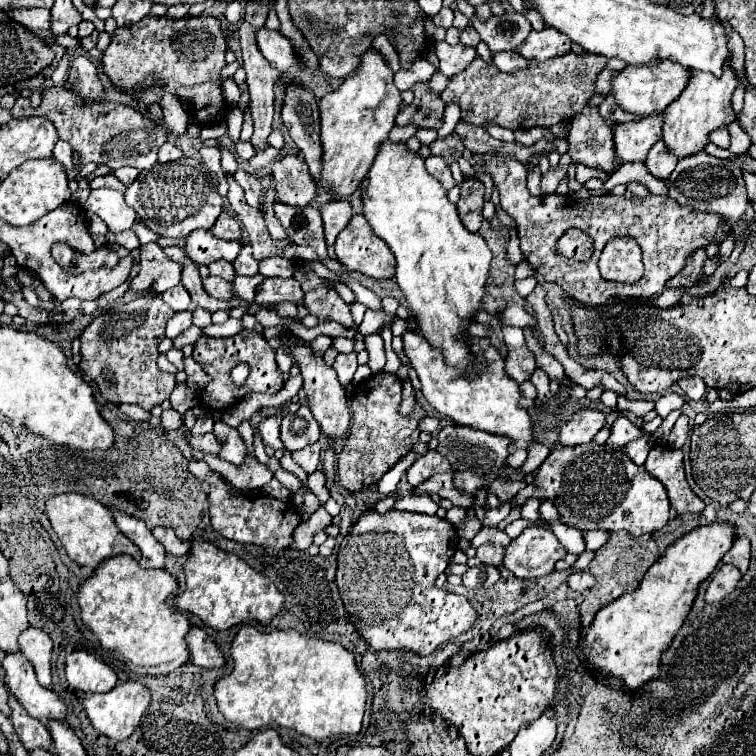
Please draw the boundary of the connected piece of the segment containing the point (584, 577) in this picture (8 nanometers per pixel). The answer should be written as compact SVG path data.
M589 570L573 572L573 574L567 578L567 584L569 584L569 588L573 588L573 590L577 590L577 592L583 592L583 590L589 590L589 588L595 584L595 578L591 576Z

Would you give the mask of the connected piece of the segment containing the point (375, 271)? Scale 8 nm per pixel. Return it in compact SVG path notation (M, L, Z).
M355 214L337 236L335 254L349 270L357 270L371 278L393 278L393 252L373 232L363 214Z

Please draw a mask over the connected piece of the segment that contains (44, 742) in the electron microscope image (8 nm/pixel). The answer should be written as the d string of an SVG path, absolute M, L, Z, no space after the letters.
M9 694L9 706L11 706L11 722L15 726L15 732L19 736L19 740L23 742L23 746L31 752L35 748L43 748L43 750L51 750L53 746L53 738L47 730L45 724L41 724L39 720L33 720L25 708L17 702L17 698L13 694Z

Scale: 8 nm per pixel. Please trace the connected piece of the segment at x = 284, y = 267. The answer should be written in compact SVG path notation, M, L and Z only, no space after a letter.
M271 256L259 262L259 274L263 276L279 276L279 278L289 278L293 276L293 264L291 260L279 258L279 256Z

